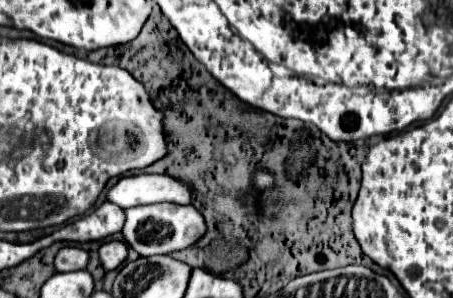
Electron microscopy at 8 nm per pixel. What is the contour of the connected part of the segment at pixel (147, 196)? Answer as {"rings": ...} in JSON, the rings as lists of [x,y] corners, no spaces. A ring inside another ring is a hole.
{"rings":[[[165,174],[123,176],[107,190],[107,202],[113,202],[121,208],[159,202],[189,204],[189,200],[189,186]]]}

